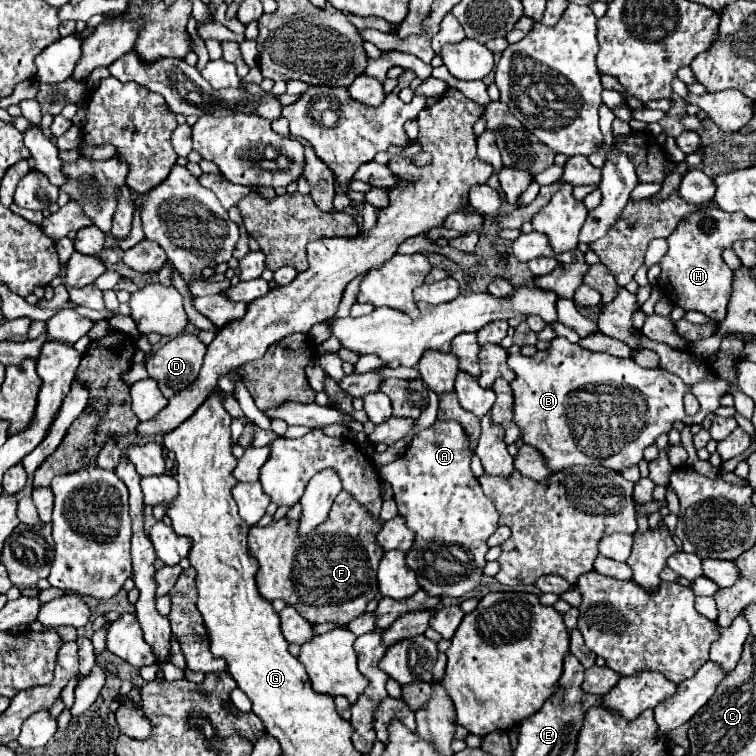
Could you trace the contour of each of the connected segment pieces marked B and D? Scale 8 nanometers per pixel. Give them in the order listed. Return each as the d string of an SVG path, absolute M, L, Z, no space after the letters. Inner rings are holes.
M564 337L552 339L550 349L538 351L532 357L508 355L508 365L516 373L516 379L510 383L514 393L514 423L522 431L522 441L542 453L546 467L552 473L574 465L602 465L618 473L634 467L644 459L642 451L654 445L658 435L670 433L676 421L684 421L686 425L702 423L708 413L720 407L720 399L730 393L732 387L726 379L718 377L714 369L708 369L706 379L694 385L686 385L678 375L662 367L642 369L632 359L618 359L608 353L594 353L580 345L572 345ZM686 393L692 393L698 401L702 401L702 411L694 417L688 417L684 413L682 399Z
M182 333L182 335L174 337L172 341L168 341L164 347L160 347L156 353L152 353L152 357L146 359L146 369L148 369L150 377L158 381L158 387L160 387L162 395L172 397L172 395L180 393L182 389L186 389L188 385L192 385L192 381L200 373L204 355L206 355L206 345L200 343L196 335Z

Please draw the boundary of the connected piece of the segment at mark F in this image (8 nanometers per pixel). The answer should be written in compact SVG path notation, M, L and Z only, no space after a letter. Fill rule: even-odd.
M342 491L328 515L328 521L316 529L316 533L308 537L296 535L298 523L290 519L274 521L266 527L250 527L248 533L248 553L260 563L260 569L256 573L256 585L260 595L266 601L282 599L286 605L296 607L296 611L310 623L336 623L338 627L348 627L348 623L356 617L360 617L368 603L378 593L378 563L382 559L382 549L376 545L376 533L380 531L380 523L374 521L364 507L356 505L354 497L350 497L346 491Z

